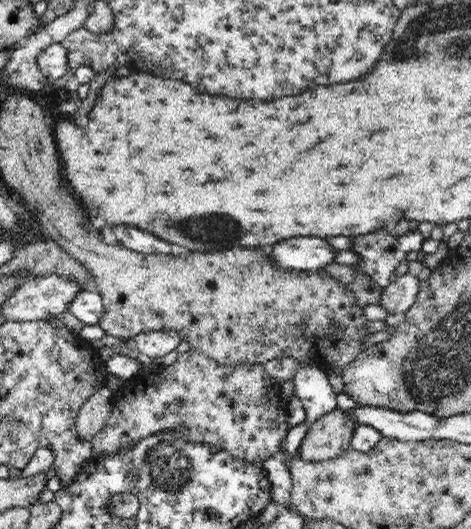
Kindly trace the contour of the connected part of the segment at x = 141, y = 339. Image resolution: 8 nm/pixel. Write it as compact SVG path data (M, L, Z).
M149 331L131 339L138 352L151 360L175 350L182 340L175 331Z

